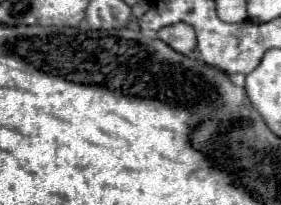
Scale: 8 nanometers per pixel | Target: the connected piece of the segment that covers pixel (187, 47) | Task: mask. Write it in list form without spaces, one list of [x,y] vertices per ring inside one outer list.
[[[177,23],[177,25],[169,25],[165,29],[159,29],[157,37],[161,41],[165,41],[169,47],[173,47],[175,51],[185,53],[185,55],[191,55],[197,47],[195,29],[187,23]]]

